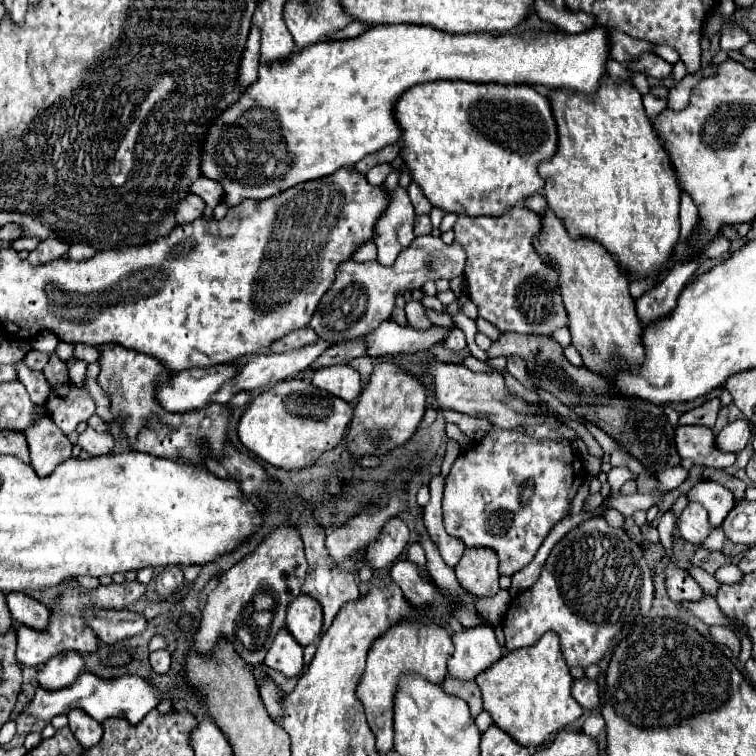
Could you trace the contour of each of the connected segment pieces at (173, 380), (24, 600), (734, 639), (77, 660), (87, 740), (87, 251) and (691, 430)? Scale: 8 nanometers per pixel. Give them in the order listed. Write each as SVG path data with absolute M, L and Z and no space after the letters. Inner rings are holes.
M231 364L173 372L169 380L159 384L159 404L173 414L201 410L209 396L213 396L235 374L237 368Z
M11 592L11 594L7 594L7 604L9 604L11 616L19 624L29 626L29 628L39 630L39 632L47 630L51 610L47 606L43 606L41 602L25 596L23 592Z
M713 626L713 628L711 628L711 636L713 636L715 642L725 644L733 654L739 654L739 650L741 650L741 640L739 640L739 636L737 636L735 630L725 628L725 626Z
M73 650L57 654L37 670L37 682L45 690L65 688L83 672L83 666L85 666L83 658Z
M71 710L69 712L69 728L83 748L95 746L103 734L101 722L89 718L89 714L85 714L83 710Z
M83 242L73 244L73 246L71 246L71 250L69 250L69 258L71 258L71 260L87 260L87 258L91 258L93 254L95 254L93 246L83 244Z
M679 426L675 432L675 446L681 458L689 458L695 464L729 468L735 462L735 454L725 454L715 448L713 432L705 426Z

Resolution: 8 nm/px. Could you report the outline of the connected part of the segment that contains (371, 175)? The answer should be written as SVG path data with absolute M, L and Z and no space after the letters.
M381 164L381 166L371 168L371 170L365 174L365 178L369 178L369 184L373 184L373 186L375 186L375 184L381 186L389 172L391 172L391 164Z

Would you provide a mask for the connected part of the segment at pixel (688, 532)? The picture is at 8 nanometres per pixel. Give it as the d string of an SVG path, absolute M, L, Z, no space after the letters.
M689 502L687 508L679 516L677 530L679 530L681 538L685 538L693 544L703 544L703 540L711 534L707 510L697 502Z

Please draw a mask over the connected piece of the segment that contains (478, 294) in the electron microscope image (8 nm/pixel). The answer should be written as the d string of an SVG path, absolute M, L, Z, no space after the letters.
M515 206L501 218L459 216L453 228L455 242L467 252L463 276L467 280L469 298L477 306L479 316L503 332L551 336L553 330L567 326L567 312L557 290L557 272L543 264L531 244L539 224L539 214Z

